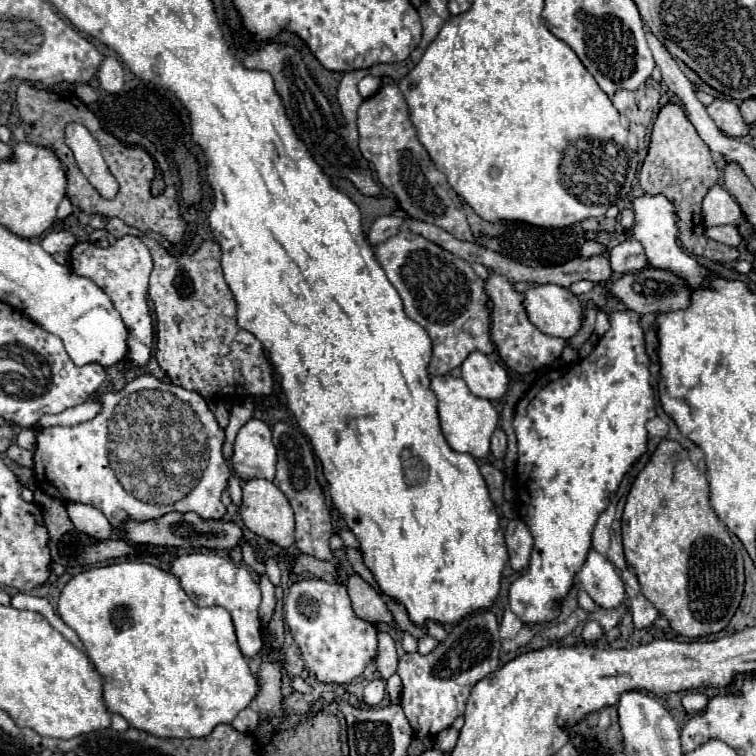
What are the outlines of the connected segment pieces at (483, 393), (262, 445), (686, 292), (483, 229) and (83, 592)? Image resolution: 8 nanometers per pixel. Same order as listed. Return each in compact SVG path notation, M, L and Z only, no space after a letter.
M472 352L464 360L462 378L474 396L486 400L502 398L510 382L506 368L496 360L490 360L482 352Z
M250 418L236 434L234 440L234 454L232 454L232 464L234 464L234 474L242 480L250 478L266 478L274 480L276 474L276 448L272 444L272 432L270 426L258 418Z
M652 266L642 268L638 272L628 272L628 274L620 276L618 280L610 280L602 286L602 290L612 294L628 310L632 310L636 314L648 314L648 312L662 314L662 312L672 312L672 310L686 308L690 304L690 288L688 288L686 280L682 280L680 276L676 276L672 272L656 270Z
M466 202L462 204L464 212L468 216L468 224L472 228L472 234L476 242L484 248L490 248L502 256L508 256L524 266L540 268L540 266L556 266L564 264L580 254L580 248L584 244L584 230L580 224L564 226L564 228L540 228L526 222L516 220L502 220L502 222L486 222L482 220Z
M143 560L90 568L72 576L58 598L58 614L88 648L86 654L104 680L102 698L108 712L124 716L138 730L162 738L202 738L214 726L230 724L258 694L258 682L236 644L230 612L196 606L174 574Z

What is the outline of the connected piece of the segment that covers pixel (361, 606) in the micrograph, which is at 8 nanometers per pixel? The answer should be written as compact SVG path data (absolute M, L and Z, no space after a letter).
M358 574L348 578L348 592L352 598L352 608L354 612L358 612L358 616L362 616L362 620L368 620L372 624L378 624L378 622L388 624L392 620L392 612L382 602L378 592L370 588Z

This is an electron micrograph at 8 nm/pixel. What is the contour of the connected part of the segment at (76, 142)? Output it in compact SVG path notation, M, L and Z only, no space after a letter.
M68 124L66 144L72 148L78 168L88 178L88 182L98 190L98 194L102 198L114 198L118 194L118 182L110 174L94 136L82 124Z

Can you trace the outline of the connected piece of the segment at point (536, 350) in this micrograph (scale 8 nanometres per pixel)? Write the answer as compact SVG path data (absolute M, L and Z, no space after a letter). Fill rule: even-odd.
M488 268L488 278L484 282L484 292L490 298L490 320L492 320L492 328L490 328L490 336L492 342L502 358L502 362L512 368L514 372L520 374L528 374L540 366L550 366L554 360L560 358L566 342L562 338L554 338L548 336L544 332L540 332L526 316L524 310L524 294L514 290L514 284L508 278L498 276L494 270Z

